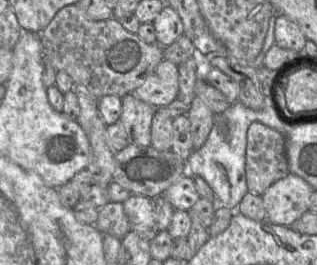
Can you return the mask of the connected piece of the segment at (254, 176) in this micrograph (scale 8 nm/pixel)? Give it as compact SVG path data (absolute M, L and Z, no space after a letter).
M253 122L247 130L245 174L248 191L263 195L272 184L289 173L286 135L262 123Z

